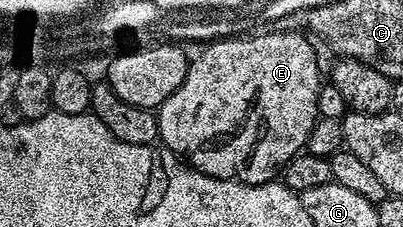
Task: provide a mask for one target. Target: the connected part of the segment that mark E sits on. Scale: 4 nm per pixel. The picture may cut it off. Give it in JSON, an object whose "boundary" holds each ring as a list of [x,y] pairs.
{"boundary":[[[293,31],[269,34],[219,38],[201,48],[198,60],[187,66],[186,80],[157,108],[158,137],[165,150],[173,151],[193,170],[217,179],[260,185],[279,178],[289,159],[307,146],[318,119],[316,97],[320,72],[316,53],[312,53],[312,45],[305,34]]]}

